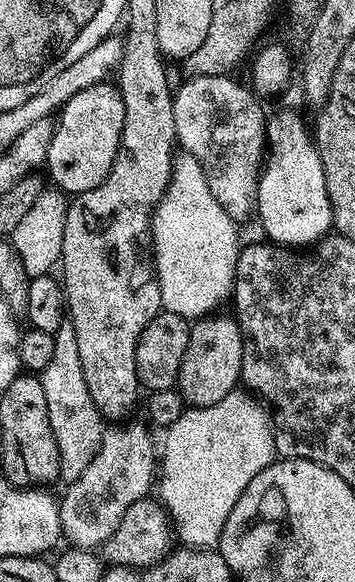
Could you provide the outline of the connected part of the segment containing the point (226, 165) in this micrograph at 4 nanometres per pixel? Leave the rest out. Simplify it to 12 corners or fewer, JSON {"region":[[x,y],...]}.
{"region":[[231,75],[175,89],[179,147],[237,222],[253,211],[266,112]]}

